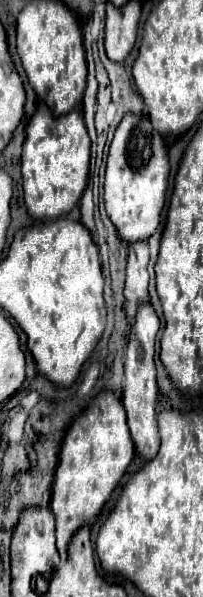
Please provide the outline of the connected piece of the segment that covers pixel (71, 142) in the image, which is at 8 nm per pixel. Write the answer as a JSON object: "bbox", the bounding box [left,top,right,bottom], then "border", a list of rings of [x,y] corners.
{"bbox":[22,102,90,218],"border":[[[40,102],[26,126],[26,140],[22,146],[22,188],[28,214],[32,218],[54,218],[70,212],[80,200],[90,166],[90,138],[82,112],[76,108],[64,116],[54,116],[50,108]]]}

